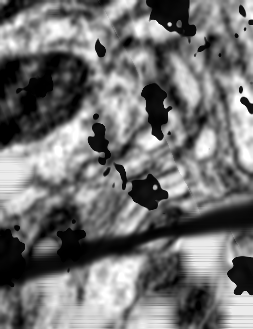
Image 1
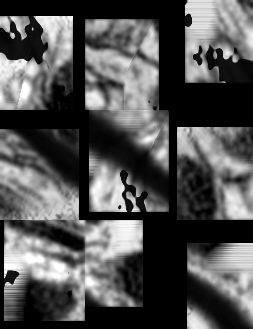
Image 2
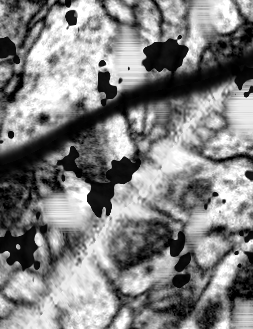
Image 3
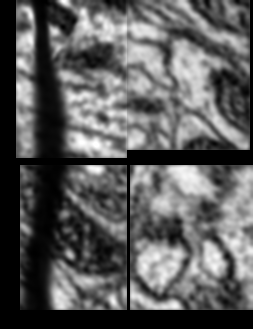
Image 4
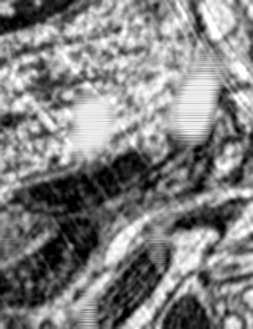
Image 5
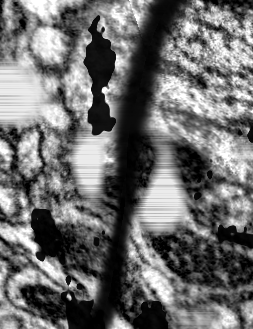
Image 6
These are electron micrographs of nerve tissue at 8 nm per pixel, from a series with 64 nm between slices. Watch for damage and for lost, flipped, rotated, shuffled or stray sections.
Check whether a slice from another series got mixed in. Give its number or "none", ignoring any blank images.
3

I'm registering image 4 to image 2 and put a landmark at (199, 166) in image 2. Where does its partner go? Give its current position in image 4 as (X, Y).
(219, 141)

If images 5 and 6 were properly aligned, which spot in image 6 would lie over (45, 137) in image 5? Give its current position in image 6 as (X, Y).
(161, 94)

